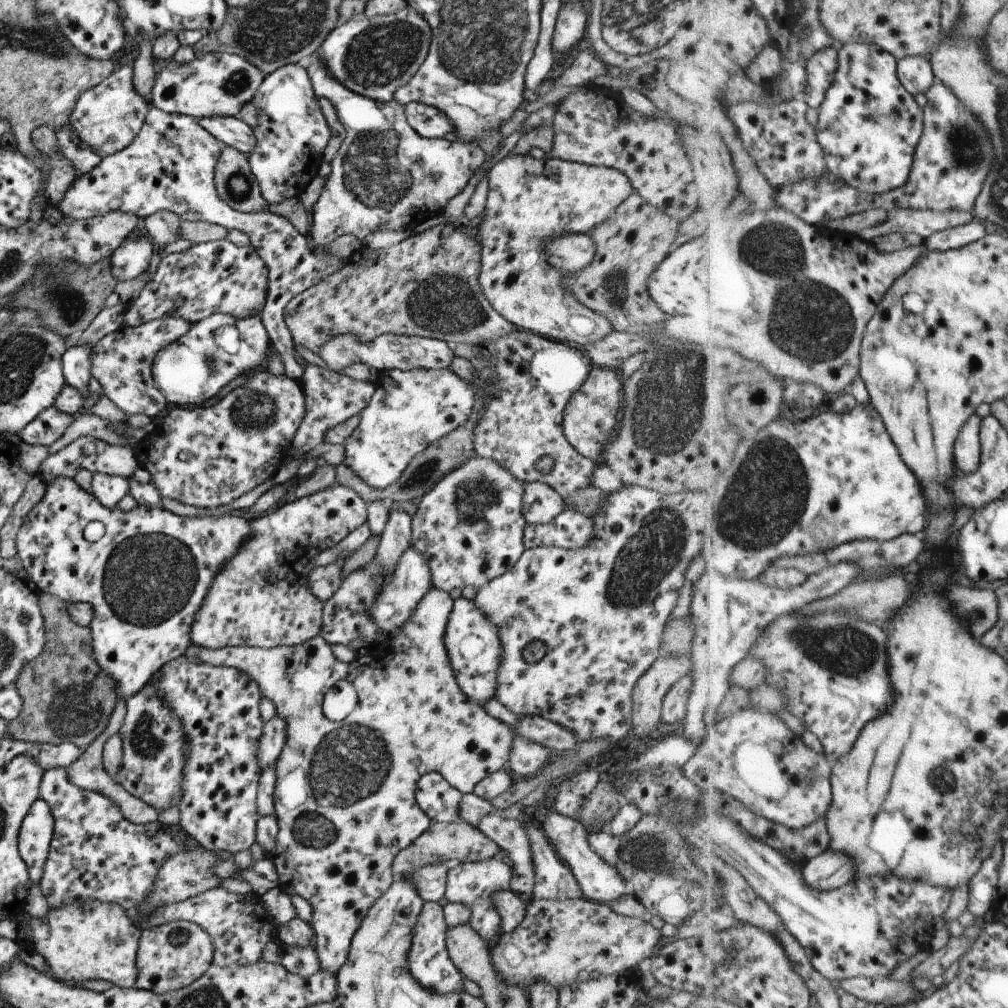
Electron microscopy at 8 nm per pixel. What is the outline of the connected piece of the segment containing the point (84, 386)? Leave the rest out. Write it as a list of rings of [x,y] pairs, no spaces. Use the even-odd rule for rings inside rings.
[[[76,344],[72,348],[68,348],[64,352],[62,358],[63,374],[66,385],[72,386],[74,389],[80,390],[82,400],[88,397],[89,381],[91,374],[92,361],[92,344],[84,346],[84,344]]]

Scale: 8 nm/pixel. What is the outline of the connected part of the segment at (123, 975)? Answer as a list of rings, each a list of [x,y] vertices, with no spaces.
[[[91,901],[52,908],[43,920],[30,916],[29,928],[36,953],[45,959],[47,974],[53,979],[76,986],[94,980],[104,980],[124,989],[136,985],[141,931],[118,904]]]

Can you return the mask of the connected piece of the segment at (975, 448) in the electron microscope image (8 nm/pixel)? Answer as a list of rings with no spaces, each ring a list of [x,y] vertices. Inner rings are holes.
[[[976,414],[965,425],[965,428],[958,436],[956,444],[956,466],[962,473],[976,473],[981,468],[982,444],[981,429],[984,418]]]

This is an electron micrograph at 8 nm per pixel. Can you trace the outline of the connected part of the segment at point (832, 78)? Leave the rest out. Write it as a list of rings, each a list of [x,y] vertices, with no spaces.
[[[839,44],[820,50],[808,64],[809,84],[804,95],[811,108],[820,109],[837,78]]]

